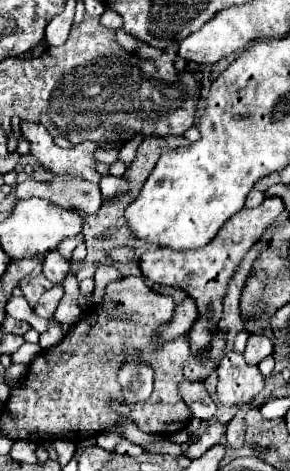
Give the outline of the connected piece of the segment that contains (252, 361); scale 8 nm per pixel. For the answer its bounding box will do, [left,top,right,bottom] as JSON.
[243,334,273,366]

